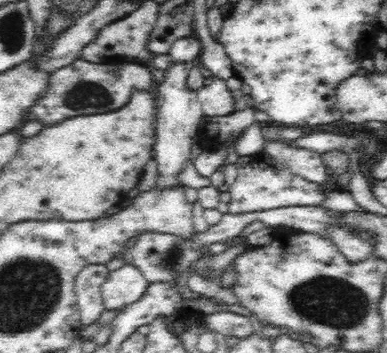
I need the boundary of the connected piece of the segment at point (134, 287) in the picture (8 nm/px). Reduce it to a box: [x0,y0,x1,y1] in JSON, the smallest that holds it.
[101,264,149,310]

